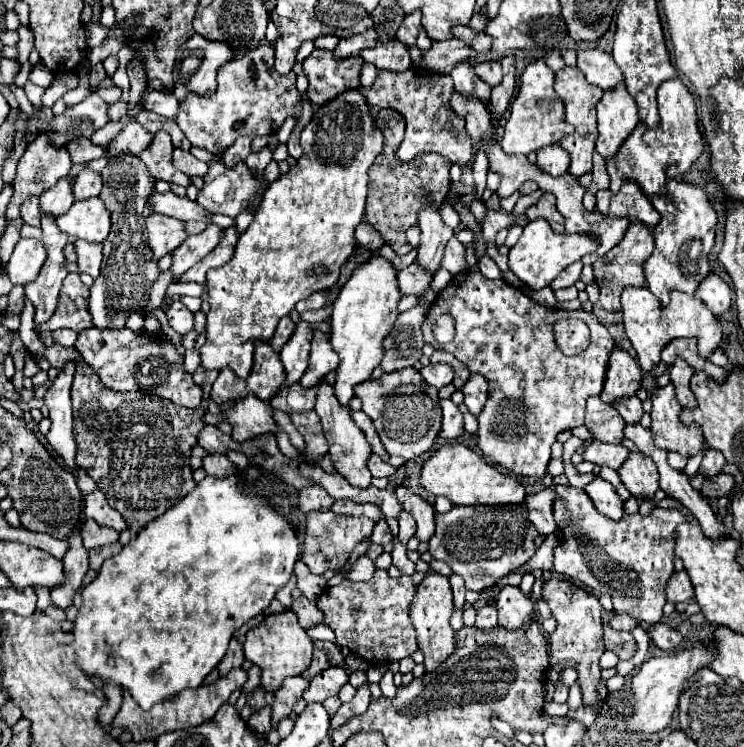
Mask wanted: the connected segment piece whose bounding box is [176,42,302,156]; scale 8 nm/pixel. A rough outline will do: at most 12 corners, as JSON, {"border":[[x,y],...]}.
{"border":[[274,46],[226,62],[218,90],[180,102],[178,126],[222,154],[298,118],[296,74]]}

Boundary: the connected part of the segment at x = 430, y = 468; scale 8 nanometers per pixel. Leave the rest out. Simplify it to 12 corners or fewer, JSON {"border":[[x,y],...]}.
{"border":[[444,444],[420,484],[454,506],[522,504],[526,488],[462,444]]}

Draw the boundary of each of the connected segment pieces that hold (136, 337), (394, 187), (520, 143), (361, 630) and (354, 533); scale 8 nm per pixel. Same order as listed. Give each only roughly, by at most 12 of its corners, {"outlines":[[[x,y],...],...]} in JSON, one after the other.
{"outlines":[[[86,328],[74,346],[112,390],[188,408],[200,386],[176,346],[130,328]],[[380,110],[364,220],[404,256],[406,230],[450,194],[450,162],[396,162],[404,118]],[[544,60],[528,64],[500,146],[530,154],[572,126]],[[410,576],[342,580],[316,604],[370,664],[418,650]],[[306,516],[302,562],[312,574],[342,570],[370,538],[370,518]]]}

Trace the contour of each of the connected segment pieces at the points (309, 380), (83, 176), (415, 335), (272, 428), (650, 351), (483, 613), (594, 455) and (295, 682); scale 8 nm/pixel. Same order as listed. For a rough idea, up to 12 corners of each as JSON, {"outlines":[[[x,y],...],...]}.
{"outlines":[[[316,332],[300,384],[312,388],[338,366],[328,338]],[[84,168],[72,182],[76,200],[98,196],[102,178]],[[426,308],[398,318],[398,338],[384,340],[384,372],[414,366],[422,356]],[[254,394],[226,414],[234,442],[276,436],[272,406]],[[648,288],[622,294],[626,336],[644,372],[674,338],[696,338],[702,358],[722,328],[696,296],[660,306]],[[494,606],[478,610],[476,628],[490,630],[498,626]],[[588,442],[586,462],[618,470],[628,448]],[[302,676],[286,678],[274,694],[272,728],[290,718],[294,704],[310,682]]]}

